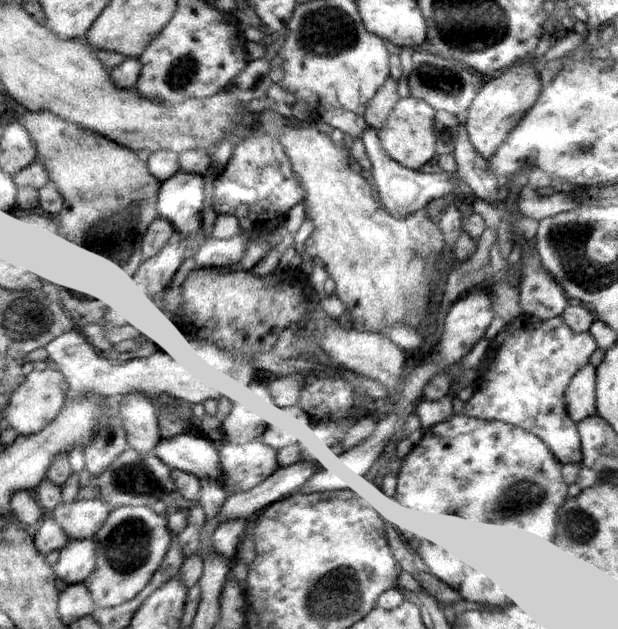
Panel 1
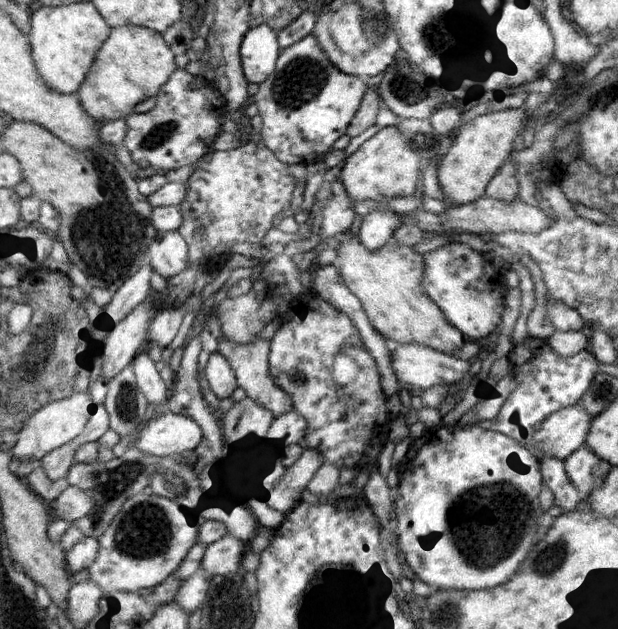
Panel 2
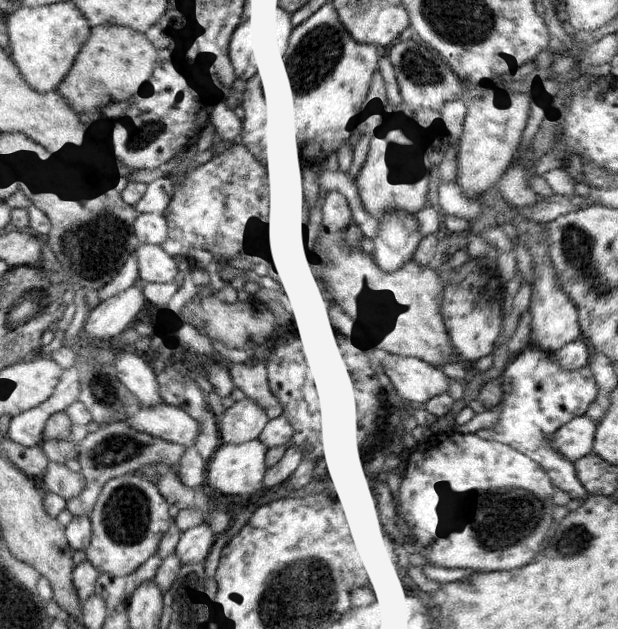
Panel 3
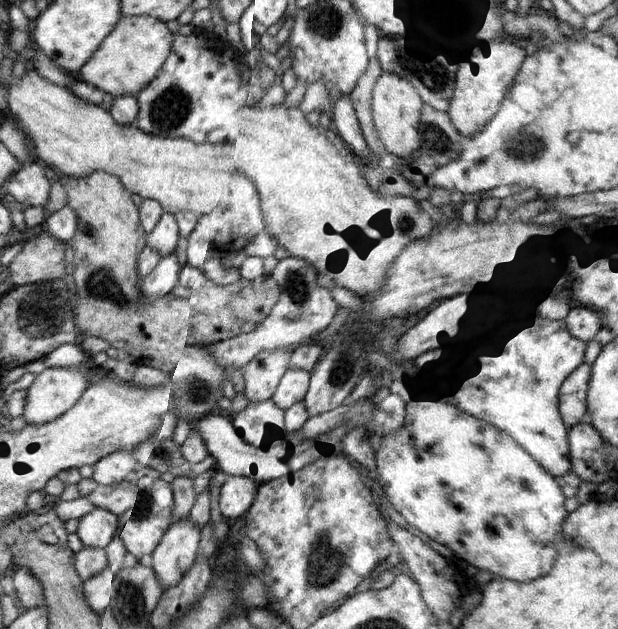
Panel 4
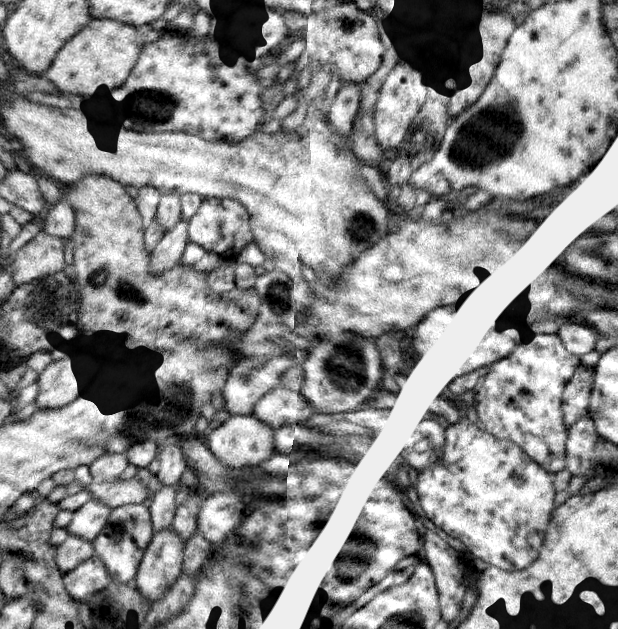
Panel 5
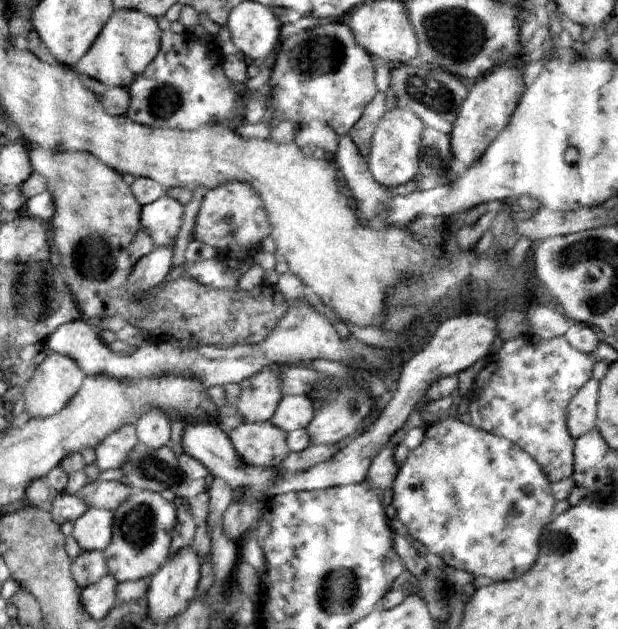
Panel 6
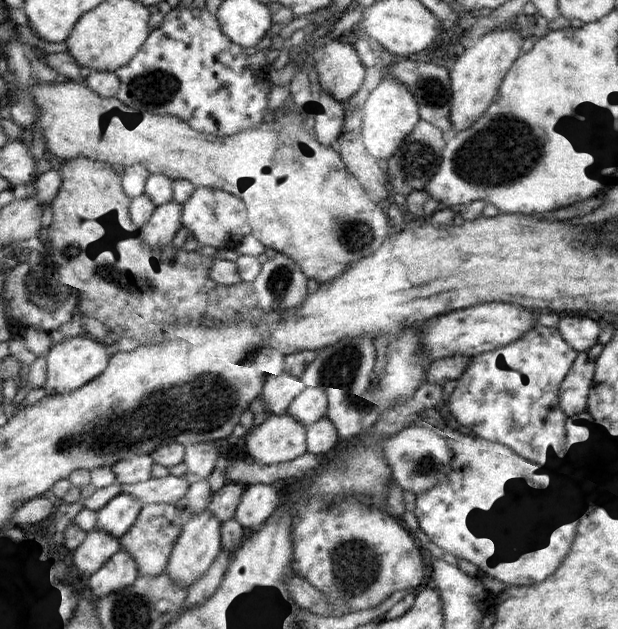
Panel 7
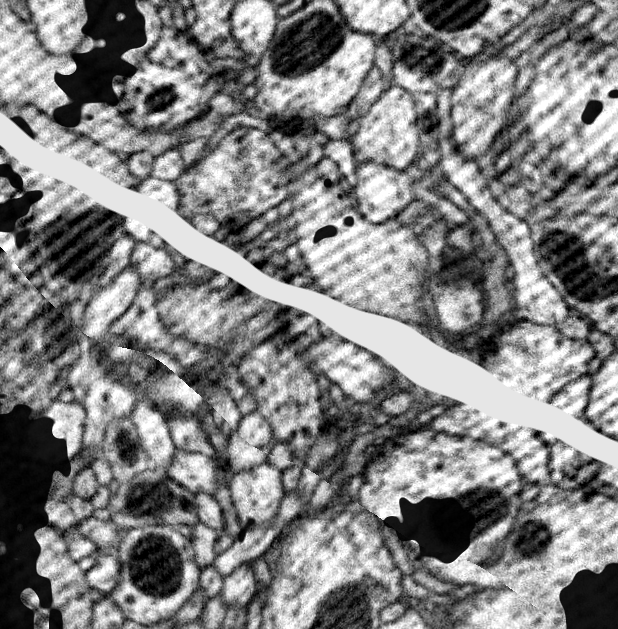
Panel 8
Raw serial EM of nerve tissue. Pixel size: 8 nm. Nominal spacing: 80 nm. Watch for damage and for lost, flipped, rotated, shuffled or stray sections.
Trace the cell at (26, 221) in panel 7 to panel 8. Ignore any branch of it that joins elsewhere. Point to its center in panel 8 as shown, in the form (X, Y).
(3, 240)

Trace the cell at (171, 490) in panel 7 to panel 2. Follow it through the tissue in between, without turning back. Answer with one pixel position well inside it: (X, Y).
(72, 505)

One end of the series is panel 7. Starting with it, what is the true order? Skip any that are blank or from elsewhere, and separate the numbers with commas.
7, 5, 4, 6, 1, 8, 3, 2

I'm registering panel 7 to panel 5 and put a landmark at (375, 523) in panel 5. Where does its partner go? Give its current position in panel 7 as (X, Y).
(370, 547)

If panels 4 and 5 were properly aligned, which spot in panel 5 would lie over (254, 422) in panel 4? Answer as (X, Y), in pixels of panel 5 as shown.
(230, 441)

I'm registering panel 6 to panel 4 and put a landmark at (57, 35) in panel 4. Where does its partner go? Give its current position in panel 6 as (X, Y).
(54, 22)

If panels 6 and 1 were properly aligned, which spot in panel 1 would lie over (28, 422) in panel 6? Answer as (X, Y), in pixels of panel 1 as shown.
(14, 429)

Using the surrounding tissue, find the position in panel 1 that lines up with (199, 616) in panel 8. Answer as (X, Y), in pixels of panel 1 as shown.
(174, 587)

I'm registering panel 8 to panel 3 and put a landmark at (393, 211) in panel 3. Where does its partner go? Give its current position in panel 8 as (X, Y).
(381, 172)

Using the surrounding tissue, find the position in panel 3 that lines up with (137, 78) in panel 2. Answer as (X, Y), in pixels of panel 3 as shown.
(118, 80)

